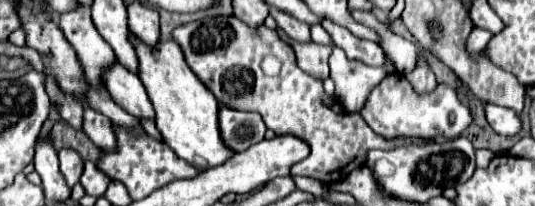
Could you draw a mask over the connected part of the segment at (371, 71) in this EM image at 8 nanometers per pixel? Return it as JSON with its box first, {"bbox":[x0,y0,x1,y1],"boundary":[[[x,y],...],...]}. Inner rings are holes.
{"bbox":[330,47,384,113],"boundary":[[[334,47],[330,55],[330,79],[336,85],[336,101],[346,111],[360,113],[364,109],[364,99],[368,99],[368,91],[384,79],[384,71],[380,67],[368,67],[356,59],[348,59],[340,47]]]}

